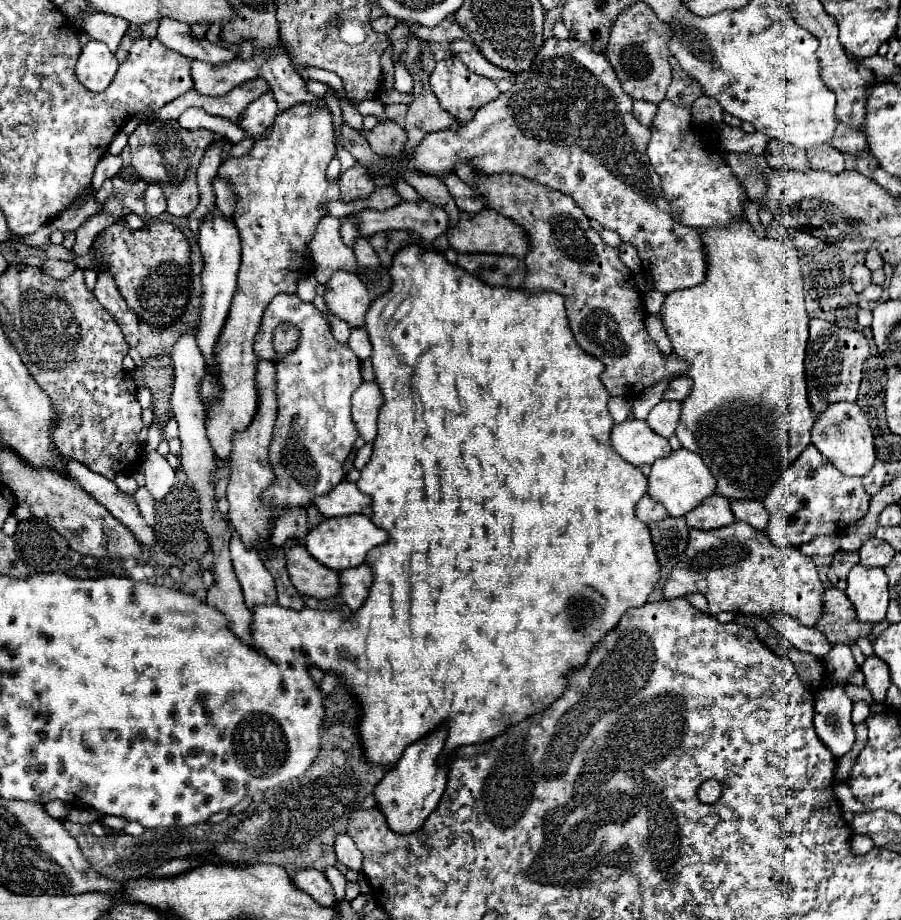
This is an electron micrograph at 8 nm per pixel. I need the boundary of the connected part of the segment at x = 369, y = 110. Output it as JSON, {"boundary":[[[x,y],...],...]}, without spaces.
{"boundary":[[[378,99],[356,103],[356,109],[358,109],[364,117],[366,117],[366,115],[374,115],[378,121],[388,121],[388,117],[384,115],[384,105],[382,105]]]}

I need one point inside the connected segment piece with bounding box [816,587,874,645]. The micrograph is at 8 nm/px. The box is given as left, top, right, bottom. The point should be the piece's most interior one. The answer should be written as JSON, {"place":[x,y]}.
{"place":[840,625]}

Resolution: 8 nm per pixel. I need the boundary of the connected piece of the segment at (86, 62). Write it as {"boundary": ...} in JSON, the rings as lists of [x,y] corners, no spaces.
{"boundary":[[[88,41],[76,65],[78,81],[90,91],[104,91],[118,71],[118,59],[100,41]]]}

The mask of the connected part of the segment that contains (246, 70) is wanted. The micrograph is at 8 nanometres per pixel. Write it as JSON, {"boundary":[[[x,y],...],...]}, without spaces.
{"boundary":[[[264,51],[262,55],[252,55],[248,61],[244,61],[242,57],[224,63],[224,65],[210,65],[210,63],[202,63],[202,61],[192,61],[192,81],[194,81],[194,89],[200,95],[210,95],[210,97],[220,97],[226,95],[228,91],[232,91],[232,87],[256,79],[258,77],[258,69],[262,67],[262,63],[266,61],[268,51]]]}

